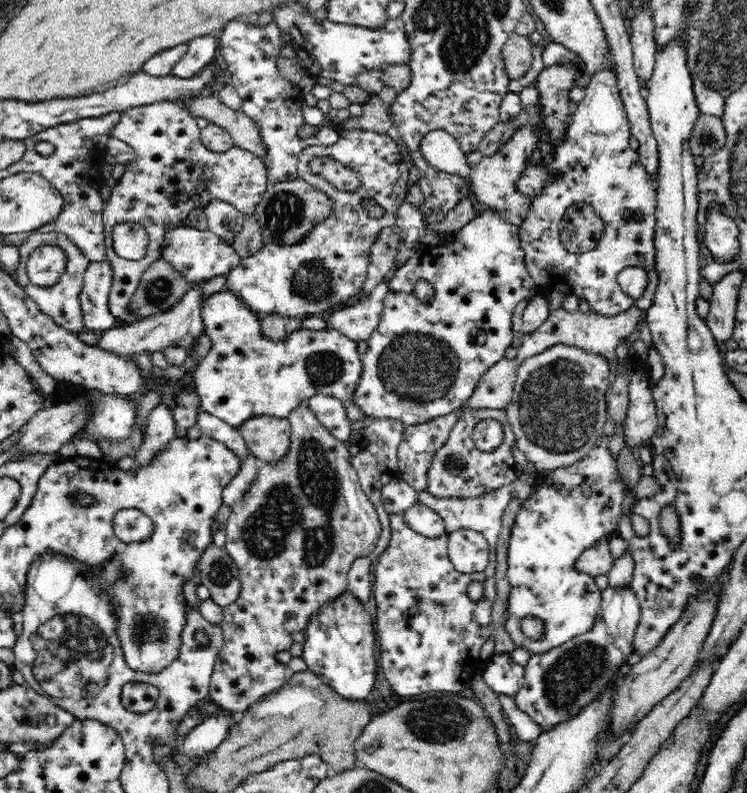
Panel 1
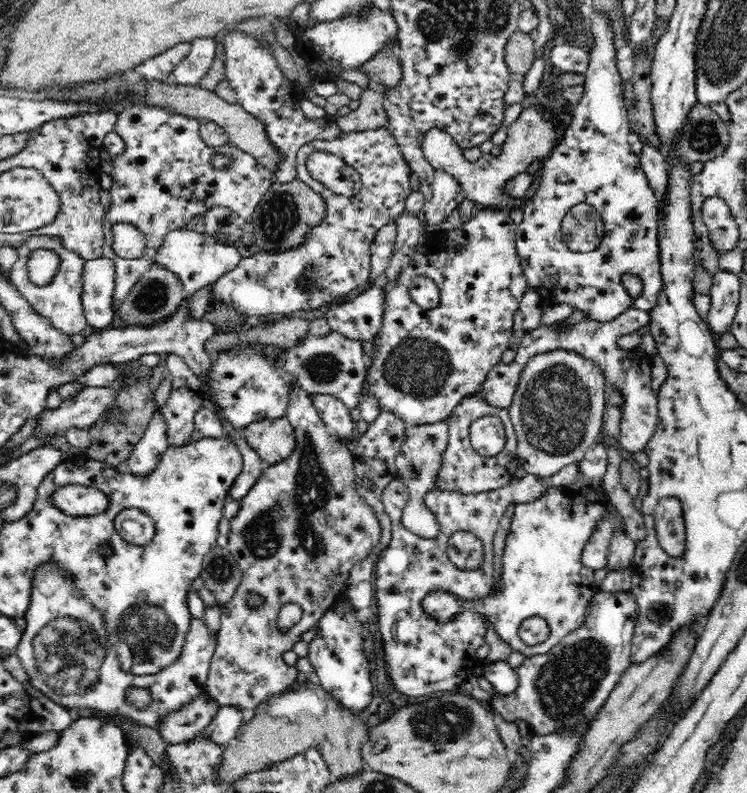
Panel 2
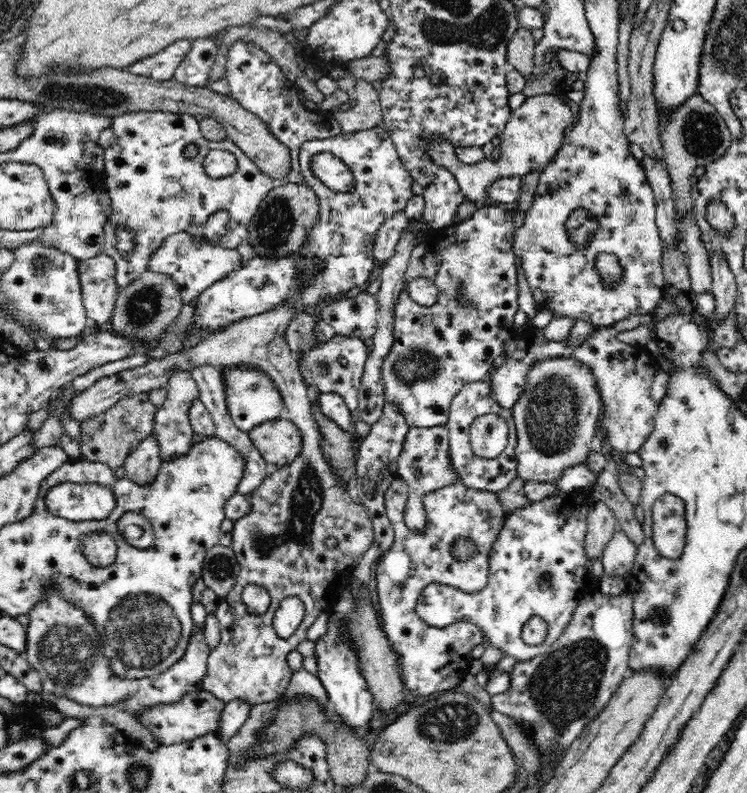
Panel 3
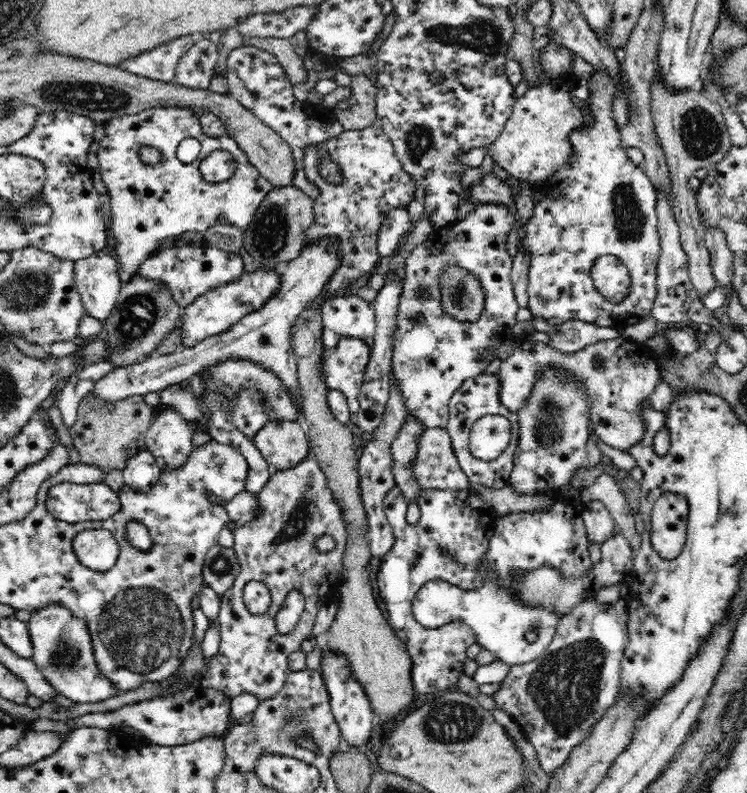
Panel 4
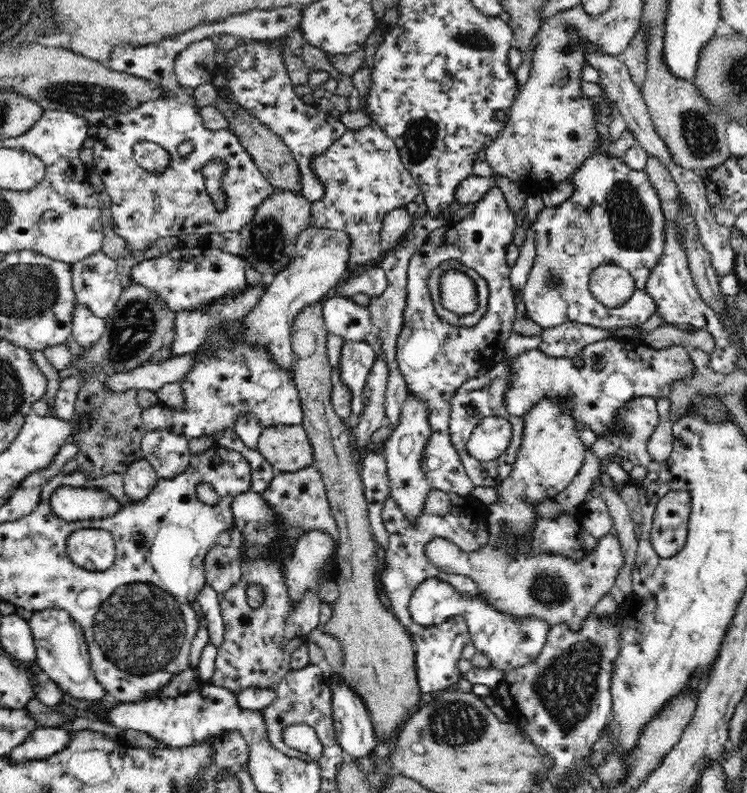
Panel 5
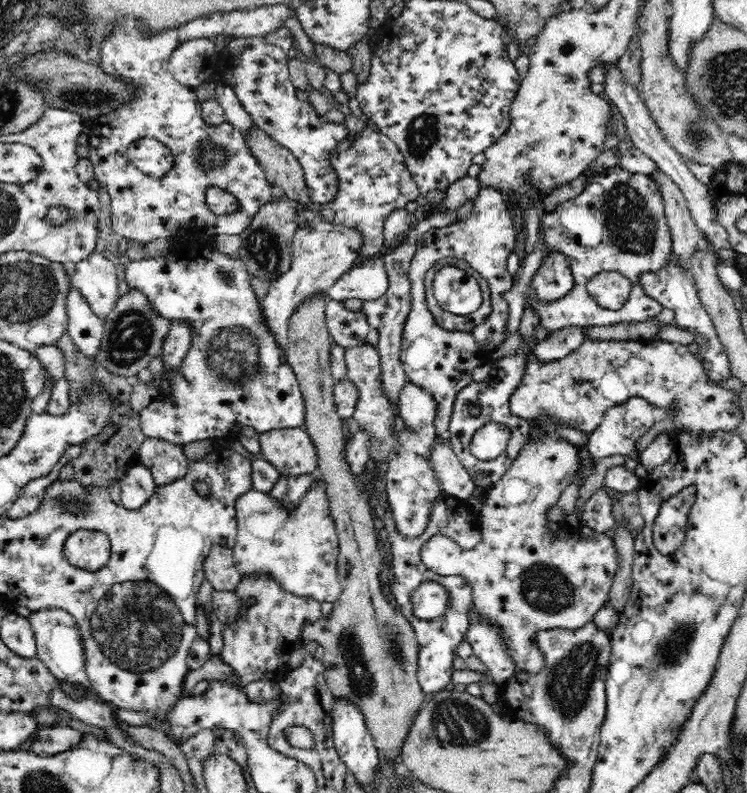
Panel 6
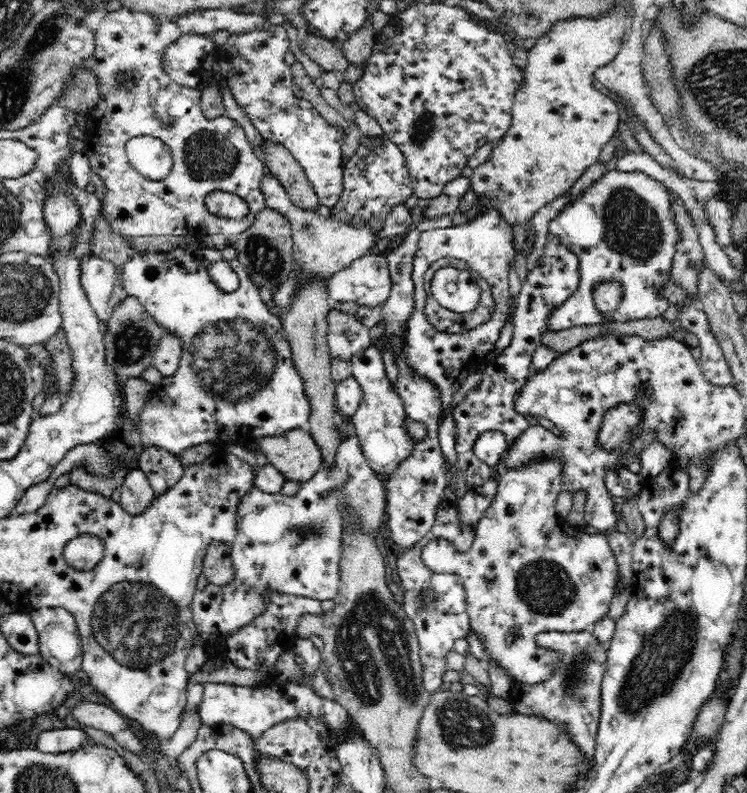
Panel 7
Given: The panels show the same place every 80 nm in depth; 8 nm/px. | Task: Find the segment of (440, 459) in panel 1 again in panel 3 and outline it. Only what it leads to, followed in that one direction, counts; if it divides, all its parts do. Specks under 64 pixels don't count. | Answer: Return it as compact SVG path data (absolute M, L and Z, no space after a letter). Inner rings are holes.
M488 378L470 382L470 384L466 384L464 388L460 389L460 392L452 400L451 412L445 428L449 432L449 456L451 457L451 465L455 468L459 482L466 488L497 493L498 491L504 490L512 482L512 479L517 476L515 455L517 430L515 420L513 419L511 409L500 406L493 399L491 381ZM488 413L494 413L504 418L509 428L506 448L496 458L480 458L476 456L469 443L468 432L472 421Z

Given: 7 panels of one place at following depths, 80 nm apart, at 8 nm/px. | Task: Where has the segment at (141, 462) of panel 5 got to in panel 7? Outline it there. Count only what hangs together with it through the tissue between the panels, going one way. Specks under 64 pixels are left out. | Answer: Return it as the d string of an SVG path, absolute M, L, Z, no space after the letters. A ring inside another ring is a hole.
M140 468L130 470L120 484L120 506L132 515L139 515L152 504L156 494L146 473Z

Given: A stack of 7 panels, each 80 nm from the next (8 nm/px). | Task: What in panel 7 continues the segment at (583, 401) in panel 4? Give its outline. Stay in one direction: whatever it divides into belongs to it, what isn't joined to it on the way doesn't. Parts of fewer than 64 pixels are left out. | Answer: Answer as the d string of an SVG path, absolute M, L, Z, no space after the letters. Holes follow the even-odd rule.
M538 457L517 469L506 469L500 472L496 498L492 500L492 506L484 511L484 516L476 523L474 528L475 536L473 537L472 546L468 550L460 552L452 546L450 541L443 538L432 539L431 542L423 546L422 550L423 563L431 568L432 572L461 576L465 594L464 606L469 618L469 629L472 634L476 635L476 638L480 639L480 643L484 643L484 652L488 654L488 660L500 662L500 666L504 666L504 670L502 670L504 674L510 674L510 678L516 678L518 682L528 682L528 684L543 683L545 680L551 679L551 676L559 667L561 657L560 652L556 652L556 650L538 646L535 641L536 635L548 631L569 633L591 630L594 623L598 623L604 615L608 614L611 600L622 591L622 580L619 580L619 564L614 556L614 551L610 548L608 535L582 533L579 537L572 538L570 534L558 534L560 532L561 517L555 510L555 503L558 494L562 492L562 471L560 470L562 470L562 463L558 459Z

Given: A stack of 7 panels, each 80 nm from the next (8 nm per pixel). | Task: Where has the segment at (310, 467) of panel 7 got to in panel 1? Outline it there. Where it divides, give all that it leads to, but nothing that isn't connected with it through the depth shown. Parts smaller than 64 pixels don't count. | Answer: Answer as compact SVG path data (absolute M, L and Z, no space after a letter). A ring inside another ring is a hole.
M253 416L240 424L249 452L269 463L280 460L291 445L291 424L287 417Z

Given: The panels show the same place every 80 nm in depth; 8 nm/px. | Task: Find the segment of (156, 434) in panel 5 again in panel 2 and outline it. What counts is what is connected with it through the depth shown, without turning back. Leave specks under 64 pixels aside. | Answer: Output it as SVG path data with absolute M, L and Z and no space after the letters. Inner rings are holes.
M168 353L165 370L172 383L172 390L170 398L160 407L160 413L166 419L168 446L185 445L192 441L194 414L204 402L200 379L176 354Z

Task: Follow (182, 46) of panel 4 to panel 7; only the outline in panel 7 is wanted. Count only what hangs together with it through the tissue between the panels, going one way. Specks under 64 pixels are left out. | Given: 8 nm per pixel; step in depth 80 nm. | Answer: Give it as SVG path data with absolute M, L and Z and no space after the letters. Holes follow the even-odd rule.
M123 6L108 11L95 33L96 64L92 68L96 73L96 83L100 87L100 102L92 112L86 114L88 131L81 135L86 143L83 152L90 162L92 170L103 180L106 187L103 203L100 201L100 212L112 227L112 231L123 237L144 236L185 236L188 234L223 234L228 238L245 232L256 220L258 212L266 207L266 199L260 189L260 178L266 172L252 144L244 134L244 130L236 121L225 116L218 116L208 120L201 109L200 89L191 89L174 82L164 71L162 56L164 48L172 44L178 36L185 33L199 33L212 36L216 30L228 30L230 34L252 32L254 29L266 29L269 24L268 16L274 14L272 7L264 7L261 13L238 13L234 9L208 9L194 10L184 16L176 16L172 20L159 20L150 14L128 10ZM120 74L135 74L133 87L126 89L120 85ZM135 136L154 136L171 148L173 167L168 176L162 180L150 180L142 177L134 170L126 156L125 146L128 140ZM216 191L236 194L244 199L249 206L245 219L230 219L213 215L206 206L205 199L208 194Z

